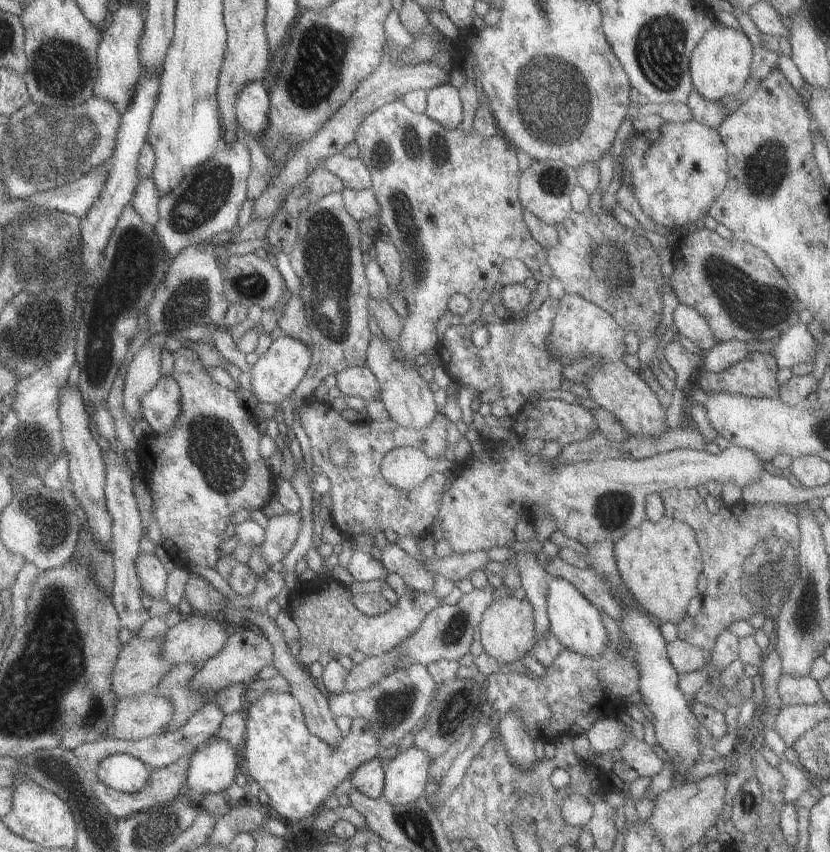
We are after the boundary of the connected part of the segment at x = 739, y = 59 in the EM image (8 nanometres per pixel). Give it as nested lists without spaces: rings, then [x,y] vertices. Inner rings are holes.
[[[717,22],[691,52],[689,73],[694,90],[712,102],[722,100],[726,95],[735,95],[749,79],[752,53],[752,43],[744,31]]]

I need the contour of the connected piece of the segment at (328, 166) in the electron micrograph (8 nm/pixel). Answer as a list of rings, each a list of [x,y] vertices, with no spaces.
[[[342,153],[328,156],[320,162],[319,168],[332,172],[342,180],[346,187],[356,190],[371,188],[371,174],[364,160],[351,158]]]

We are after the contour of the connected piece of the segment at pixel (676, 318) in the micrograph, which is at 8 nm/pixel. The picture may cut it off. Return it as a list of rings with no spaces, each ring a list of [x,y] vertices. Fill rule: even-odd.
[[[679,302],[672,314],[671,326],[682,336],[690,338],[702,352],[712,350],[718,344],[718,338],[712,334],[708,322],[691,306]]]

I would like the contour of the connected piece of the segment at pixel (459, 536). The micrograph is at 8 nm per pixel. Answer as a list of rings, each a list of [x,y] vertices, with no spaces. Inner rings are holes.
[[[514,435],[501,442],[489,442],[482,454],[473,456],[470,468],[466,466],[458,476],[452,475],[449,478],[433,527],[442,528],[443,541],[447,541],[455,553],[489,550],[494,546],[510,547],[514,524],[522,516],[532,520],[538,517],[552,518],[557,530],[564,536],[578,540],[586,547],[604,540],[615,543],[645,519],[648,494],[661,493],[670,488],[696,488],[710,481],[720,484],[733,482],[738,488],[743,489],[748,484],[756,482],[765,471],[764,460],[760,460],[754,452],[734,445],[730,445],[718,455],[705,450],[680,449],[640,460],[613,458],[603,461],[580,461],[574,464],[554,464],[554,459],[544,460],[539,454],[524,451],[523,443],[520,437],[516,438]]]

